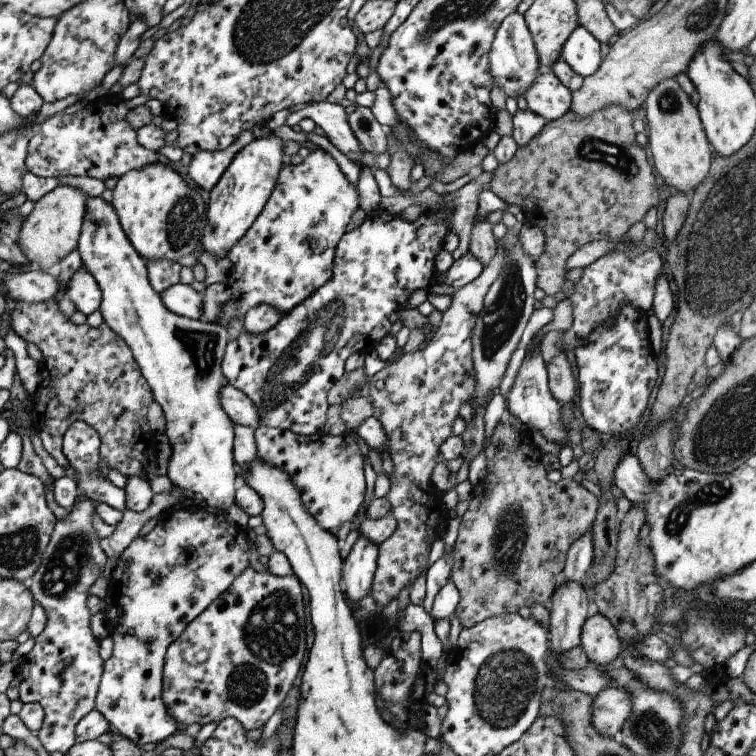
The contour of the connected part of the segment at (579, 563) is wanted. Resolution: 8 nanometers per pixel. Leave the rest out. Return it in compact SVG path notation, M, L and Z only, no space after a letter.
M590 532L582 535L566 553L564 568L559 574L559 580L556 586L564 583L578 582L583 578L584 573L590 567L592 562L592 543Z

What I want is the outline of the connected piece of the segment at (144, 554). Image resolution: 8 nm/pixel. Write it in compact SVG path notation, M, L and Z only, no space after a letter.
M184 508L171 509L158 516L158 522L155 527L147 532L141 538L135 538L126 548L121 552L121 555L116 559L115 566L109 571L109 578L107 582L107 593L103 598L104 609L101 613L105 619L105 628L108 636L113 641L113 650L111 656L103 662L102 674L100 682L98 683L96 698L94 701L94 708L107 720L109 730L117 732L118 736L126 737L127 740L132 741L141 750L143 744L151 744L154 742L158 745L161 741L167 740L168 736L175 735L177 730L177 722L166 710L166 705L162 700L162 669L164 666L164 657L166 649L171 645L171 642L179 637L181 630L191 623L191 620L196 619L201 612L204 612L220 595L226 593L227 588L233 583L233 580L239 574L243 573L245 568L249 567L248 550L249 544L245 536L245 530L228 524L225 515L220 510L211 510L204 508L203 510L195 510L189 512Z

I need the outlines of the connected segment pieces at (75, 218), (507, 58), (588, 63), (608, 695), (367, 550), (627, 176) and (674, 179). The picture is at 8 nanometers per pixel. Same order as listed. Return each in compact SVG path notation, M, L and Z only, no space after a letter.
M57 186L34 202L30 214L22 220L18 235L18 245L34 268L46 271L68 252L76 249L88 198L81 190Z
M517 12L509 14L494 33L488 53L488 72L495 86L505 94L505 97L516 98L524 96L538 76L538 53L528 32L524 17Z
M581 25L577 26L562 45L562 59L579 77L594 74L601 65L600 43Z
M608 687L592 700L592 726L602 736L613 737L630 718L632 701L624 687Z
M358 536L344 559L340 579L345 585L343 594L351 604L359 605L359 601L369 595L377 556L377 545Z
M606 105L581 118L572 111L565 112L559 119L547 121L527 144L517 147L509 161L492 171L488 183L491 192L503 203L522 208L525 224L540 229L543 251L532 264L536 273L534 286L546 296L564 292L565 264L575 250L592 241L619 241L651 206L658 204L655 176L643 148L635 142L634 113L618 105Z
M667 79L657 84L645 98L645 120L647 120L647 144L649 145L649 154L653 160L652 168L655 168L655 174L661 177L661 180L671 190L690 194L706 178L710 170L713 151L707 143L703 128L698 118L696 108L691 106L691 98L688 97L678 86L675 79Z

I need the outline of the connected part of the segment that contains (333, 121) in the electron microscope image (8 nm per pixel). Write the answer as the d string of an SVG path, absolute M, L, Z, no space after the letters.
M325 101L309 103L305 108L289 113L285 125L292 127L303 119L311 119L317 131L339 152L360 165L358 157L361 152L358 150L358 141L353 137L344 110L338 104L329 104Z

